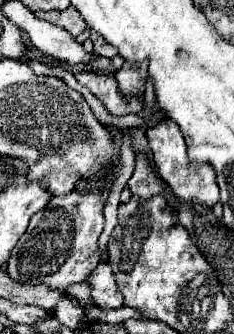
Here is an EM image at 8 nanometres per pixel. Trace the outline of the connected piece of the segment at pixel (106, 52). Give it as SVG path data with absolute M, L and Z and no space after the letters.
M94 31L90 33L90 39L92 39L92 43L94 43L94 53L104 55L104 57L108 57L108 59L112 59L112 57L116 57L116 55L118 55L118 51L116 51L110 43L106 43L100 35L96 35Z

